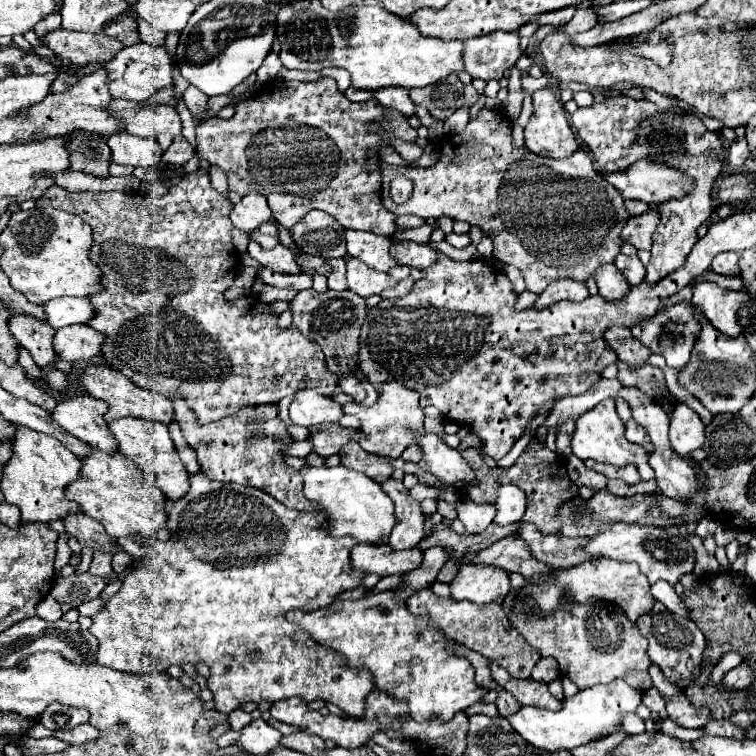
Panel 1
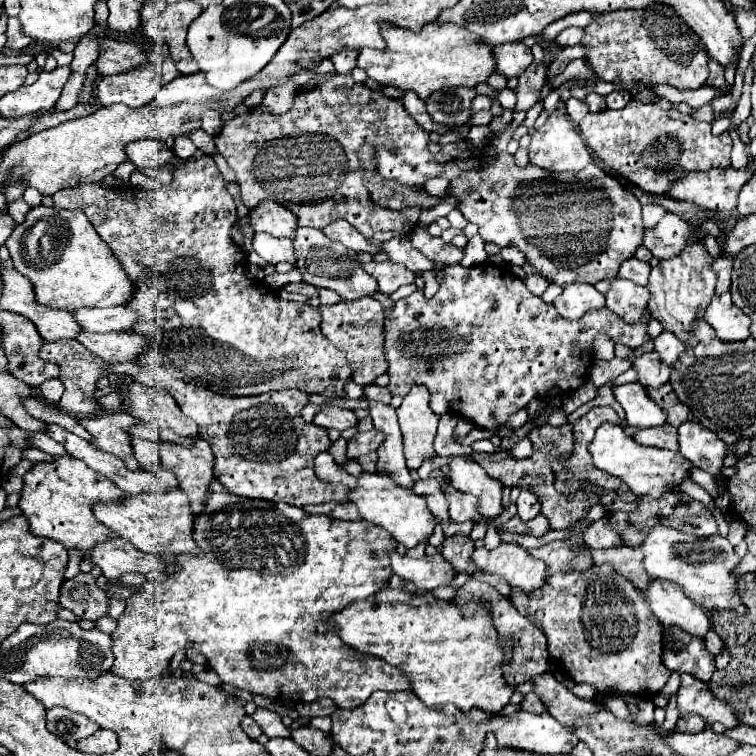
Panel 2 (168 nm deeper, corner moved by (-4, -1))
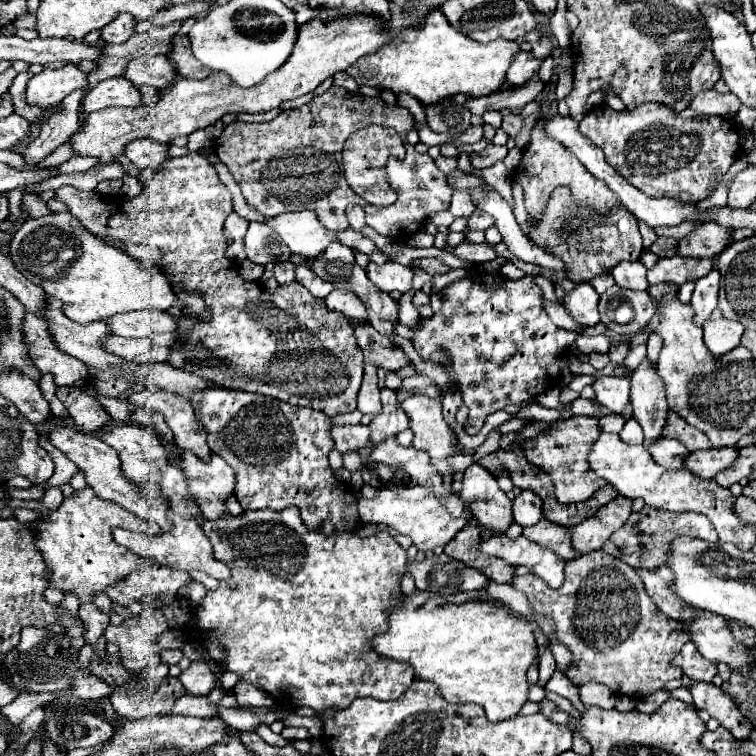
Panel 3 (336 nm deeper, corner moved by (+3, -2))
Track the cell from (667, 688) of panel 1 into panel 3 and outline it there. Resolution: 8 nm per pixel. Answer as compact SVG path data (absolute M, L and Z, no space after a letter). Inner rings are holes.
M694 682L692 696L694 696L694 706L698 710L706 710L738 740L746 740L750 736L752 724L742 716L736 702L714 682Z

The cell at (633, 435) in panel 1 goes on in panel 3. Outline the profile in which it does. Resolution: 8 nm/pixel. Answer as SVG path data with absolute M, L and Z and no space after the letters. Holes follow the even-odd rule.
M662 438L660 442L656 442L656 446L648 446L652 458L662 464L664 468L670 468L670 470L678 470L678 468L684 468L684 458L688 456L688 450L684 444L676 442L676 440L668 440L668 438Z

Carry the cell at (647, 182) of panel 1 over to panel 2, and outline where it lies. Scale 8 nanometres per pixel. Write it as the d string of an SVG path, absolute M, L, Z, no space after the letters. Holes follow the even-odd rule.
M745 167L745 169L709 169L709 171L691 171L691 173L683 173L683 177L675 179L671 183L671 187L661 195L667 199L675 199L675 201L687 201L687 203L695 203L699 207L705 207L709 211L715 211L719 215L729 215L733 213L735 205L737 205L737 193L743 187L743 183L751 177L753 169Z

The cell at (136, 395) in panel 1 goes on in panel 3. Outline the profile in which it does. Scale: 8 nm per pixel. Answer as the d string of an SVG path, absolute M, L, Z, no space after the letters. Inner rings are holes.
M160 390L158 410L164 414L168 428L174 432L176 444L182 446L184 450L194 452L200 460L210 462L212 452L206 444L208 432L204 430L204 426L200 426L196 418L196 410L194 406L190 406L190 400L174 392Z

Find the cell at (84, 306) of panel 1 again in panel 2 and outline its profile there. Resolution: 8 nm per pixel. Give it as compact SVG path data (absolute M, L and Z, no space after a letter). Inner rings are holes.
M81 307L71 311L73 319L81 325L83 331L97 331L97 333L107 333L107 331L127 331L133 327L137 321L137 313L127 309L127 307Z

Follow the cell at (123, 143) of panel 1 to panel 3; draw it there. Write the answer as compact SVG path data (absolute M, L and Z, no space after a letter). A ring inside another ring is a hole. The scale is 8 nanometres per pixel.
M150 138L134 140L126 146L124 154L136 168L156 168L168 158L168 144L160 144Z

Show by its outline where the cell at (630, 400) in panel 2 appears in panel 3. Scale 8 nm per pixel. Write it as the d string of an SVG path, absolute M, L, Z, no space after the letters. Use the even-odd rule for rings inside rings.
M598 376L592 382L596 392L596 400L606 406L610 412L620 414L626 404L630 404L630 380L628 378L612 378L612 376Z

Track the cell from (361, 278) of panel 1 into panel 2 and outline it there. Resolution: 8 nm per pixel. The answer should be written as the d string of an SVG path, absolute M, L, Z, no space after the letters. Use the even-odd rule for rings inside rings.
M391 261L363 263L363 269L377 279L379 291L383 295L391 295L401 285L415 281L415 273L411 273L409 269L403 269L403 265L391 265Z

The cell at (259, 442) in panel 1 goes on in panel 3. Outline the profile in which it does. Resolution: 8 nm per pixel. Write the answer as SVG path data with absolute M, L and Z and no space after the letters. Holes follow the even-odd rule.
M208 388L204 392L196 392L192 396L192 404L200 424L208 430L208 446L236 470L236 498L244 510L284 510L288 506L296 506L308 530L322 532L326 536L358 530L358 512L354 518L356 496L348 484L338 482L328 466L328 454L334 448L334 442L330 434L332 422L324 412L292 406L262 394L224 388Z

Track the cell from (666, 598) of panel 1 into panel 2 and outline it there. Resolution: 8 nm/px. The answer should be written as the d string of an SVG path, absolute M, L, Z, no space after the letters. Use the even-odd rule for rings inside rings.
M709 629L709 633L703 637L703 641L705 641L705 645L707 645L707 649L709 649L711 653L717 653L717 651L721 649L721 645L723 645L723 641L721 641L719 635L715 633L715 629Z

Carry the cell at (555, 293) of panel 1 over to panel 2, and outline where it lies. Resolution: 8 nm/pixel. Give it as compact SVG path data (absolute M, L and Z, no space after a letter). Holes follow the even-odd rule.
M575 283L575 285L567 285L563 293L553 301L553 305L563 317L579 319L589 309L605 307L605 297L593 285Z

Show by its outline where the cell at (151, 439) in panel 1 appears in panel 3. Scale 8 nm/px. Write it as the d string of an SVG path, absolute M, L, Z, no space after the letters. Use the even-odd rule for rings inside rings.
M184 452L180 456L180 468L190 484L190 492L196 500L196 504L200 506L200 512L204 514L206 520L218 520L222 518L228 510L226 510L226 500L230 496L234 496L234 488L236 488L236 474L232 470L232 466L228 466L218 454L212 454L212 462L202 462L196 454L192 452Z

